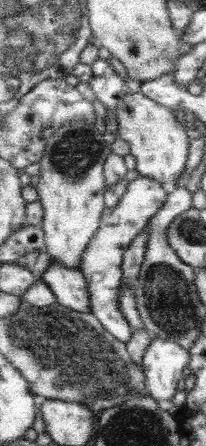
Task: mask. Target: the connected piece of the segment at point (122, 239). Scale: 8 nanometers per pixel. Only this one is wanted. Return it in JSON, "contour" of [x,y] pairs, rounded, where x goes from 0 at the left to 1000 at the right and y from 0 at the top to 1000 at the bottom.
{"contour":[[[655,390],[631,399],[626,426],[568,466],[524,464],[510,471],[490,516],[393,587],[393,605],[413,612],[447,657],[451,704],[587,767],[626,774],[646,762],[650,738],[587,697],[583,648],[602,635],[602,583],[626,554],[655,536],[728,502],[738,489],[801,462],[820,448],[825,424],[782,406],[723,395]]]}

